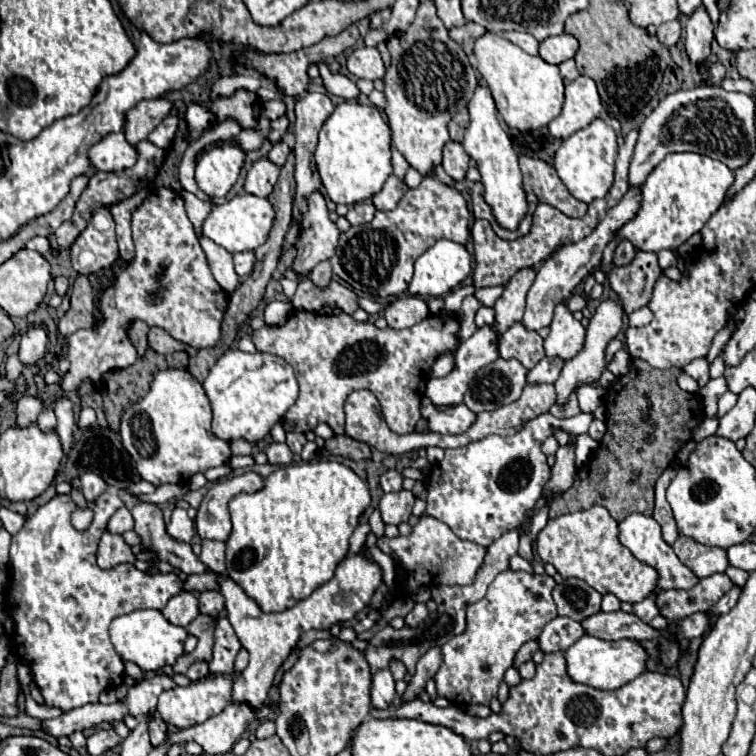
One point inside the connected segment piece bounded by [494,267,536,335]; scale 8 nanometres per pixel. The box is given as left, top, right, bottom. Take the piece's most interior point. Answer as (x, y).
(509, 308)

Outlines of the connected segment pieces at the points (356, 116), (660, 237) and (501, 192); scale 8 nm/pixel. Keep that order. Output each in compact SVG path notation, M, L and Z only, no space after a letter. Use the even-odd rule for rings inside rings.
M344 101L322 125L314 159L322 185L334 203L354 205L366 201L382 189L386 177L392 173L390 127L376 107Z
M698 153L666 155L664 161L654 167L654 171L648 175L648 179L642 185L642 209L628 225L624 225L618 231L614 242L606 246L602 263L594 271L596 282L602 285L606 282L606 273L612 265L615 248L624 239L628 239L640 251L654 251L654 253L662 249L676 249L678 245L688 241L718 211L732 183L734 183L734 171L716 159Z
M480 81L480 85L476 87L476 91L468 103L468 113L470 113L470 125L466 129L462 145L464 145L466 153L478 163L478 171L482 175L482 183L486 189L484 199L492 207L494 217L498 219L498 223L502 227L516 229L528 209L528 201L526 201L526 195L522 189L522 173L518 169L518 155L512 149L512 141L510 141L508 133L502 129L500 115L498 115L494 97L492 97L486 81Z

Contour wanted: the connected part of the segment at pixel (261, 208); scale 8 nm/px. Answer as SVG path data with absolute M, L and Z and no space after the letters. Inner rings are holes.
M250 193L244 195L234 195L230 201L222 205L212 205L212 211L202 223L200 235L214 241L216 245L224 247L230 253L240 253L240 251L254 251L258 245L262 245L268 237L268 231L274 221L274 209L268 203L268 199L254 197Z

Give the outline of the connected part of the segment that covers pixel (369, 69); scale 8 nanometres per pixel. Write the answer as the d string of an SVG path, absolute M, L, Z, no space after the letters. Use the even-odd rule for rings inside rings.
M358 47L348 55L348 71L362 79L384 79L384 63L376 47Z

